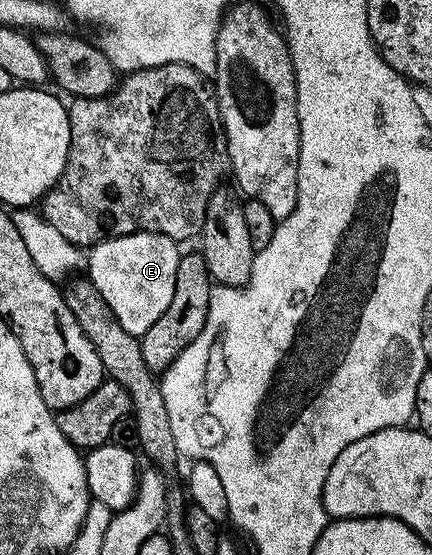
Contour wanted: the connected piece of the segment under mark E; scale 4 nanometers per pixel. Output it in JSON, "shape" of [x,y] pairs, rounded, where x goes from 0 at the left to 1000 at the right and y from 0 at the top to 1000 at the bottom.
{"shape":[[[329,416],[252,429],[211,445],[199,465],[199,494],[287,595],[324,609],[370,577],[398,541],[419,459],[419,445],[403,431]]]}

